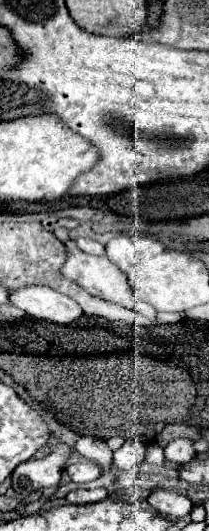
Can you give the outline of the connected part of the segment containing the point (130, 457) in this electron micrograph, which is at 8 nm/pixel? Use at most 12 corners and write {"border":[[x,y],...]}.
{"border":[[126,441],[114,451],[114,465],[122,471],[138,467],[146,447]]}

